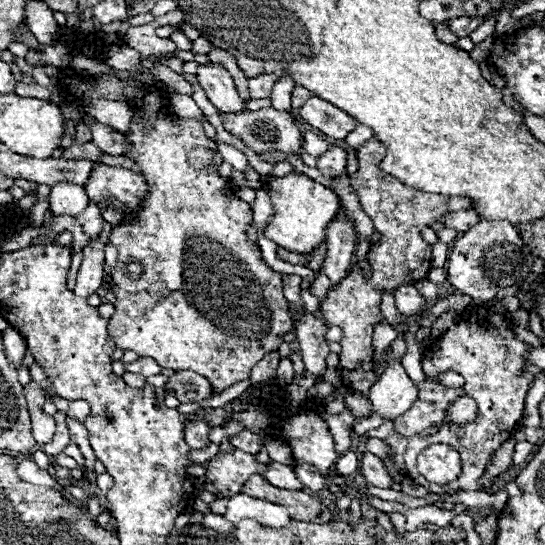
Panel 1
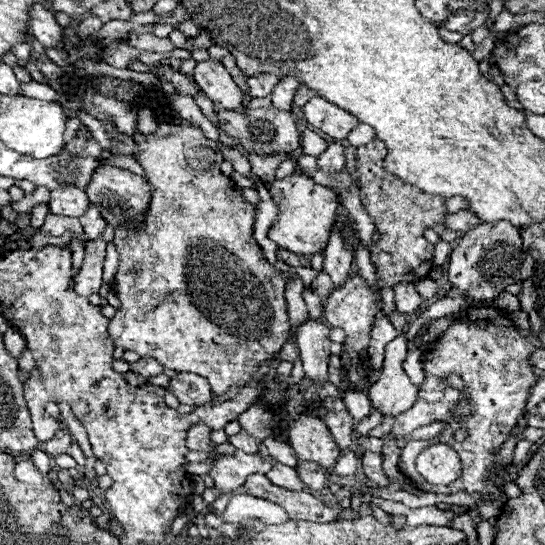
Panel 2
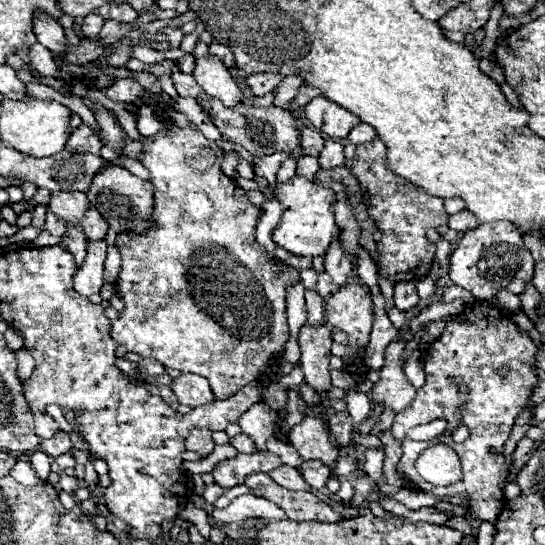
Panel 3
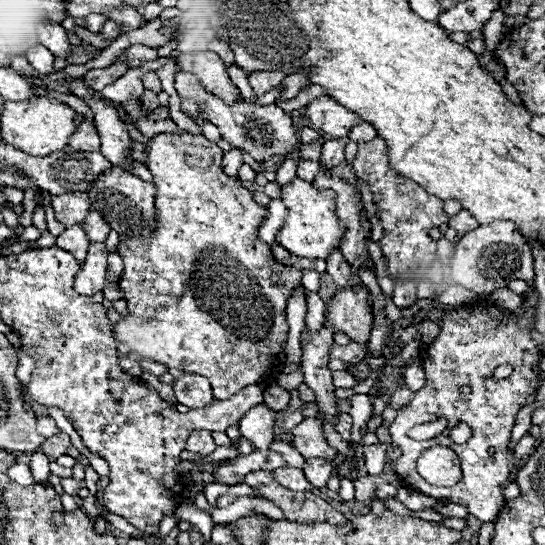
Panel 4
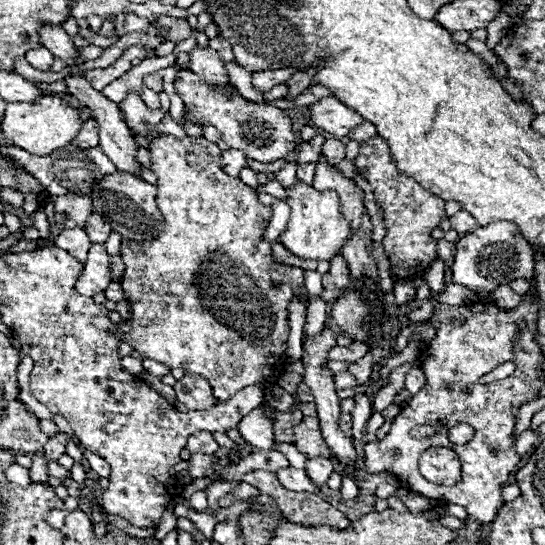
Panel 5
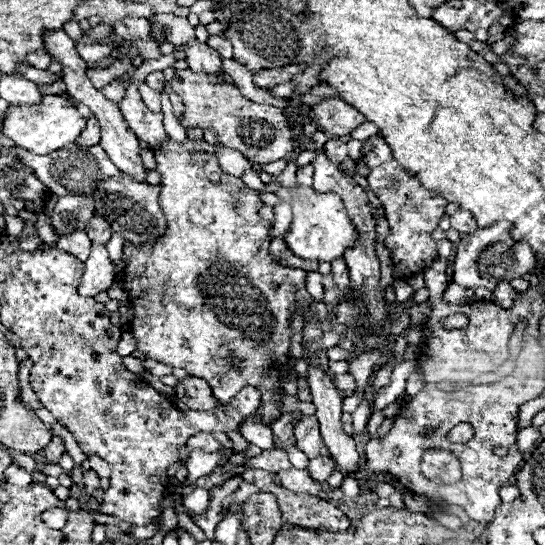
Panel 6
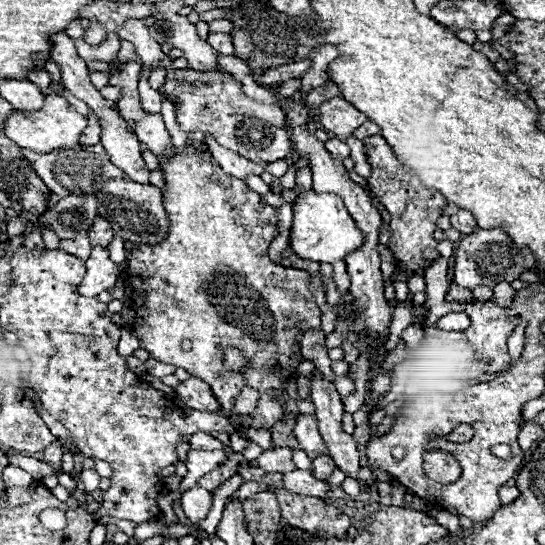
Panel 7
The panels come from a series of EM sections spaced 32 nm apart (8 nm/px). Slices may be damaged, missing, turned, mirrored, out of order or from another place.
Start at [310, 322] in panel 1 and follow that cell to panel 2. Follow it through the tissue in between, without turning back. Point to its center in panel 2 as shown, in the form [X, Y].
[312, 338]

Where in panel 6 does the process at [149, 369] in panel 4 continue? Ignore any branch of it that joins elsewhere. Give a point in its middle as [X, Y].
[155, 368]

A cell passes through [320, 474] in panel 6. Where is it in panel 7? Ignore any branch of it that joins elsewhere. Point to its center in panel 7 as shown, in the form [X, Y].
[323, 467]

